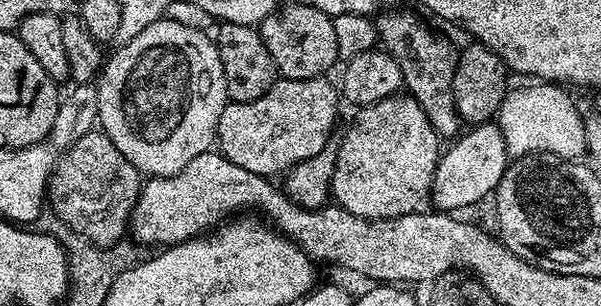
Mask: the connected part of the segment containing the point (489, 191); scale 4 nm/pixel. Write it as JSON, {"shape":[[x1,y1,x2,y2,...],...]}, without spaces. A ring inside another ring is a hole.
{"shape":[[497,122,480,123,467,131,470,132,467,135,459,134,447,146,451,147,441,152,434,183,430,186,433,206,443,213,458,213,461,207,470,207,480,202,485,195,493,196,508,166,504,134]]}

